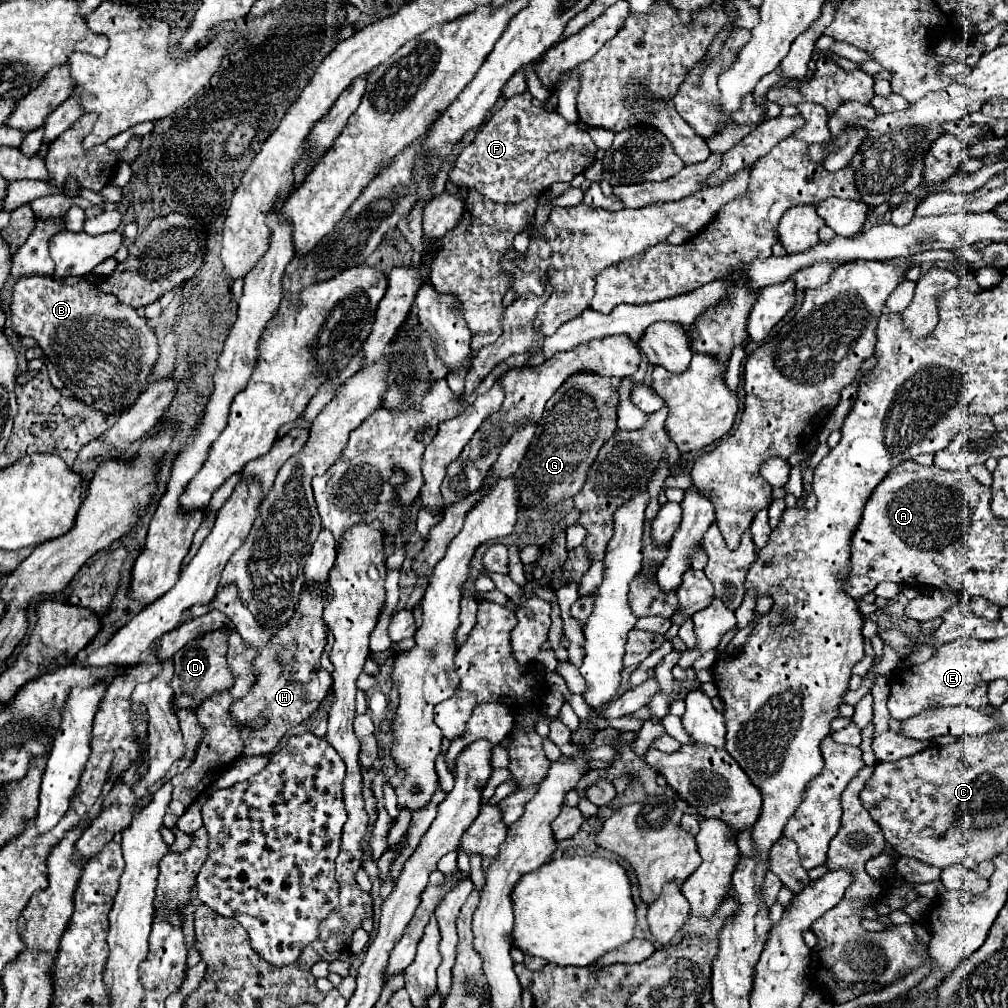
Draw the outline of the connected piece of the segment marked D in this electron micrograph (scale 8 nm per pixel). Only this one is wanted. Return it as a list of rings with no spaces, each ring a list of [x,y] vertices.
[[[228,626],[222,630],[214,630],[214,634],[206,634],[206,638],[198,638],[198,642],[186,644],[182,650],[174,654],[174,678],[170,686],[174,688],[174,708],[198,708],[202,700],[212,696],[218,690],[228,690],[232,686],[234,674],[226,662],[228,650]]]

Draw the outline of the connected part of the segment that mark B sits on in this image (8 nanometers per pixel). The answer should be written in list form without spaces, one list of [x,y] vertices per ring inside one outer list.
[[[50,276],[20,278],[14,286],[10,310],[16,334],[34,338],[38,342],[46,358],[58,370],[64,386],[72,392],[74,398],[86,402],[86,406],[94,406],[108,416],[120,416],[146,390],[150,382],[150,370],[158,360],[158,338],[148,326],[142,310],[134,310],[132,306],[122,304],[114,294],[104,294],[90,282],[80,280],[72,286],[64,286]]]

